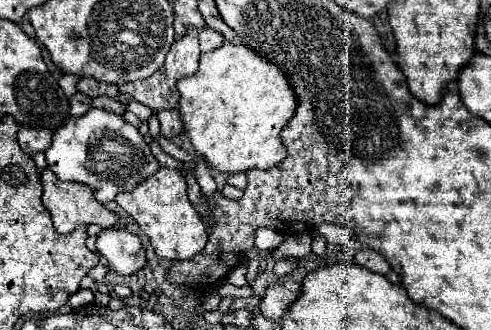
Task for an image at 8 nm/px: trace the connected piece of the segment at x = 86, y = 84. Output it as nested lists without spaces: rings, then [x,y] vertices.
[[[81,78],[77,90],[83,92],[85,96],[89,96],[89,98],[95,98],[95,96],[117,98],[119,96],[119,88],[115,84],[103,84],[103,82],[95,80],[95,78]]]

